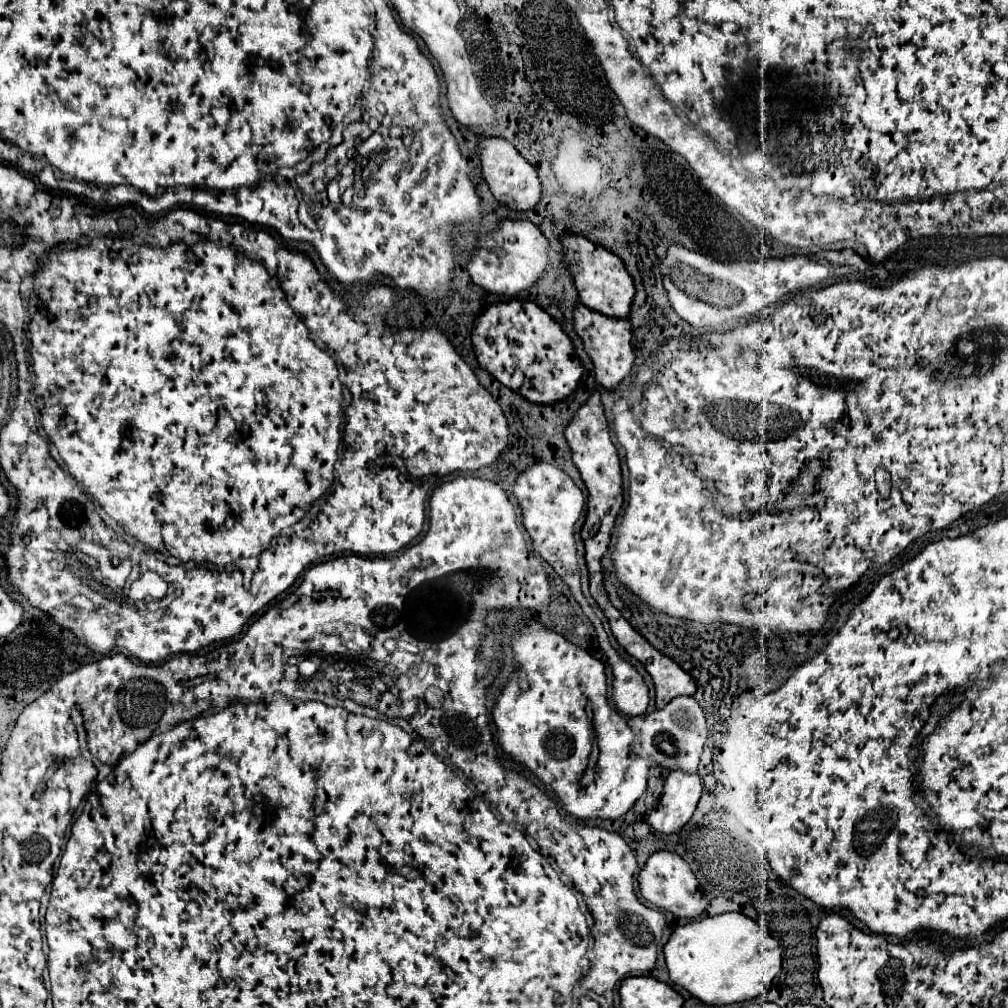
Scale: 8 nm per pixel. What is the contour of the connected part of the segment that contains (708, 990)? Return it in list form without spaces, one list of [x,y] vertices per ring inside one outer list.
[[[740,912],[708,916],[704,920],[678,926],[664,946],[664,956],[670,980],[684,986],[704,1004],[712,1006],[746,1002],[762,996],[770,990],[772,980],[782,968],[778,940],[756,920]]]

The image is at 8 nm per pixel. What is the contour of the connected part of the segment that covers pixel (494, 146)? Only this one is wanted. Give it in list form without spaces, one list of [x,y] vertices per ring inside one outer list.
[[[478,136],[480,148],[480,162],[482,162],[482,178],[490,186],[494,198],[506,204],[512,210],[528,210],[538,204],[540,200],[540,180],[536,168],[504,138],[498,136]]]

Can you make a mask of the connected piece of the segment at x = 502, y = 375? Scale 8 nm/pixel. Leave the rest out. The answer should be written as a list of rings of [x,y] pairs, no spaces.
[[[508,300],[486,306],[484,314],[476,318],[472,346],[476,360],[484,370],[506,388],[538,404],[552,404],[570,396],[584,372],[570,338],[534,302]]]

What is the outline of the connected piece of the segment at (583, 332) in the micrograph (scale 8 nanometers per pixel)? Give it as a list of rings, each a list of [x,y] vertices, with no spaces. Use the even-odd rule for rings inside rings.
[[[580,304],[580,306],[576,306],[576,314],[574,314],[574,330],[582,338],[584,350],[594,364],[598,384],[602,384],[606,390],[614,390],[616,384],[632,370],[632,364],[634,364],[634,350],[630,344],[630,338],[632,338],[630,322],[620,320],[620,318],[608,318],[608,316]]]

